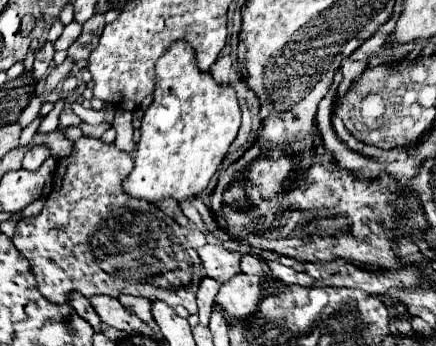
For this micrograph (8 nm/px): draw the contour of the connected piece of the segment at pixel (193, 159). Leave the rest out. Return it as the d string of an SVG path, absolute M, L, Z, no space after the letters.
M180 41L174 43L156 61L156 77L158 77L158 83L152 95L154 101L142 117L140 141L134 151L136 165L134 165L134 171L122 181L122 187L130 197L160 205L168 197L176 201L196 197L208 187L212 175L218 171L230 143L234 141L240 129L240 107L236 101L236 91L232 87L218 85L210 73L202 73L196 67L196 59L188 43L180 43Z

